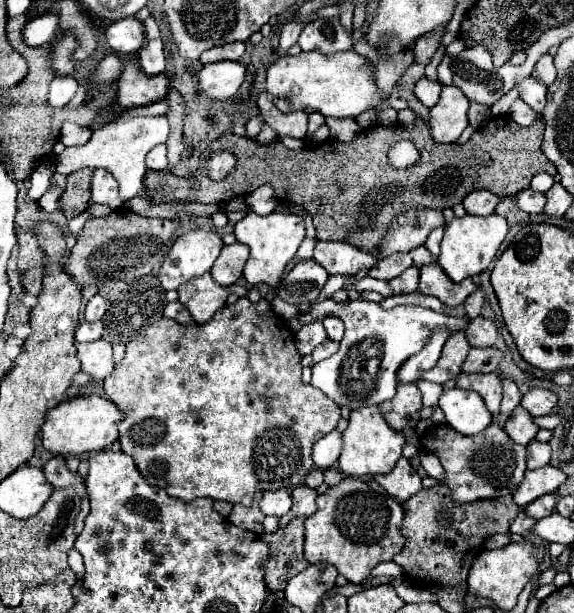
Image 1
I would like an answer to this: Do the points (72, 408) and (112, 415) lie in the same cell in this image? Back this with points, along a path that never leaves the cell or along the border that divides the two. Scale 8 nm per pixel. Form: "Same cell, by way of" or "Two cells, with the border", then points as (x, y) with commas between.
Same cell, by way of (92, 413)

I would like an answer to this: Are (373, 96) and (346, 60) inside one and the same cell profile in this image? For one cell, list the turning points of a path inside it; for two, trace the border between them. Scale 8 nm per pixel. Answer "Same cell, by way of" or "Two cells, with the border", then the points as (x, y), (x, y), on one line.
Same cell, by way of (361, 79)

